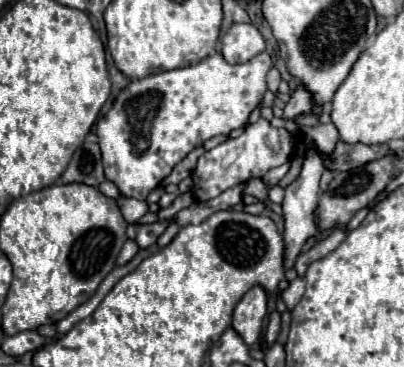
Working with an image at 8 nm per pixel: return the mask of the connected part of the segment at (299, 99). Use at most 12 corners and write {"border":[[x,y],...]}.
{"border":[[304,84],[292,92],[284,118],[290,120],[314,106]]}

